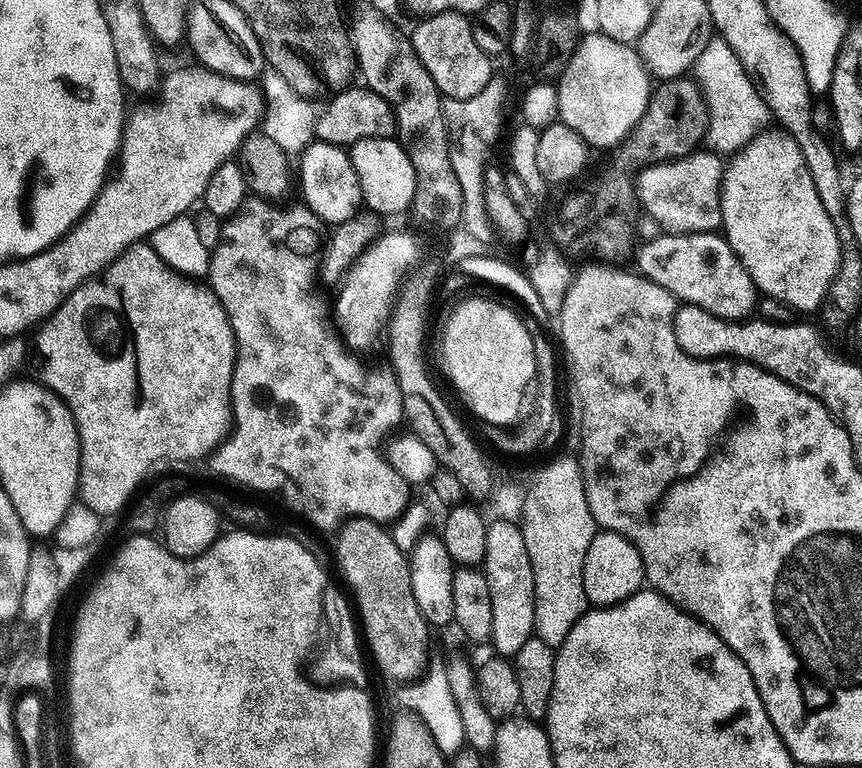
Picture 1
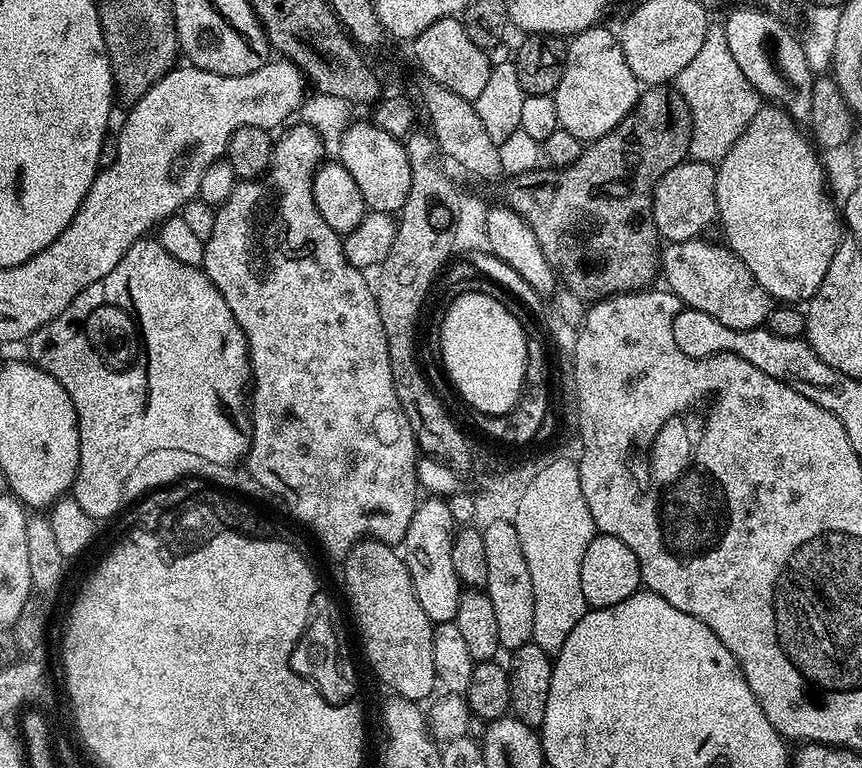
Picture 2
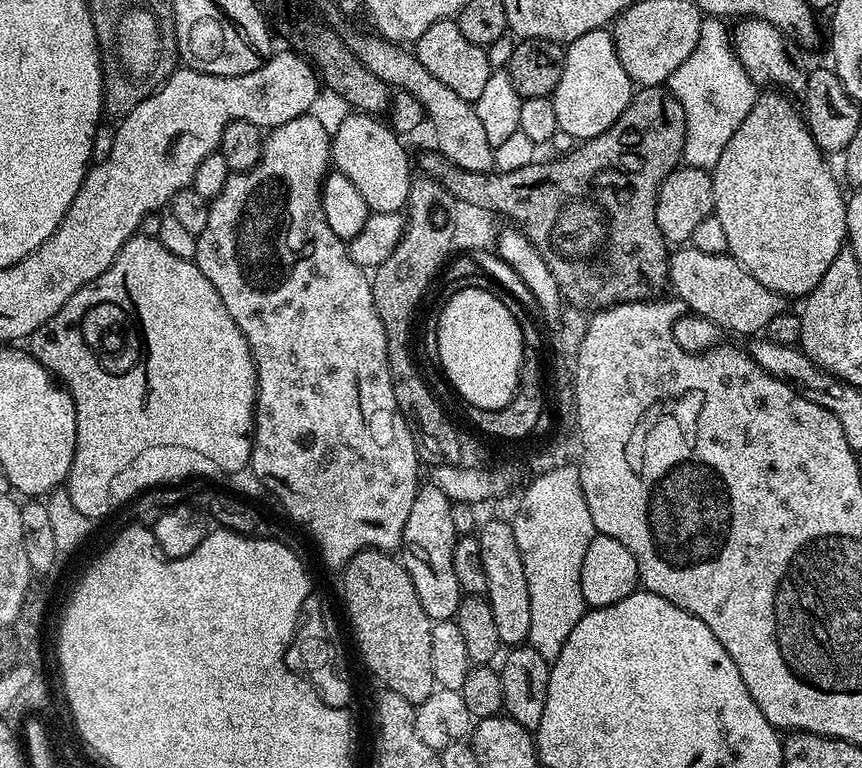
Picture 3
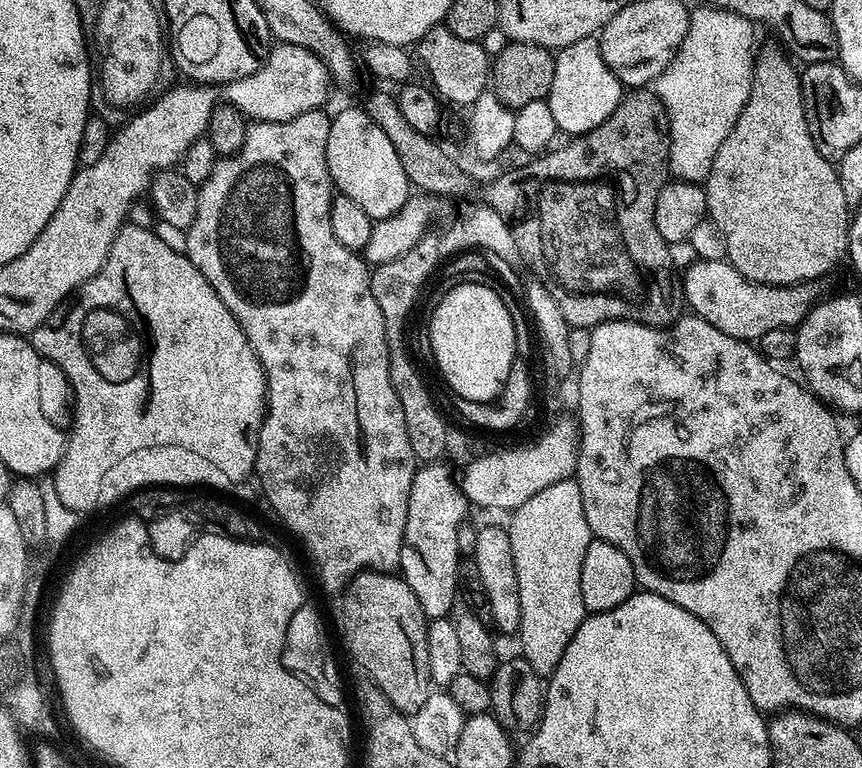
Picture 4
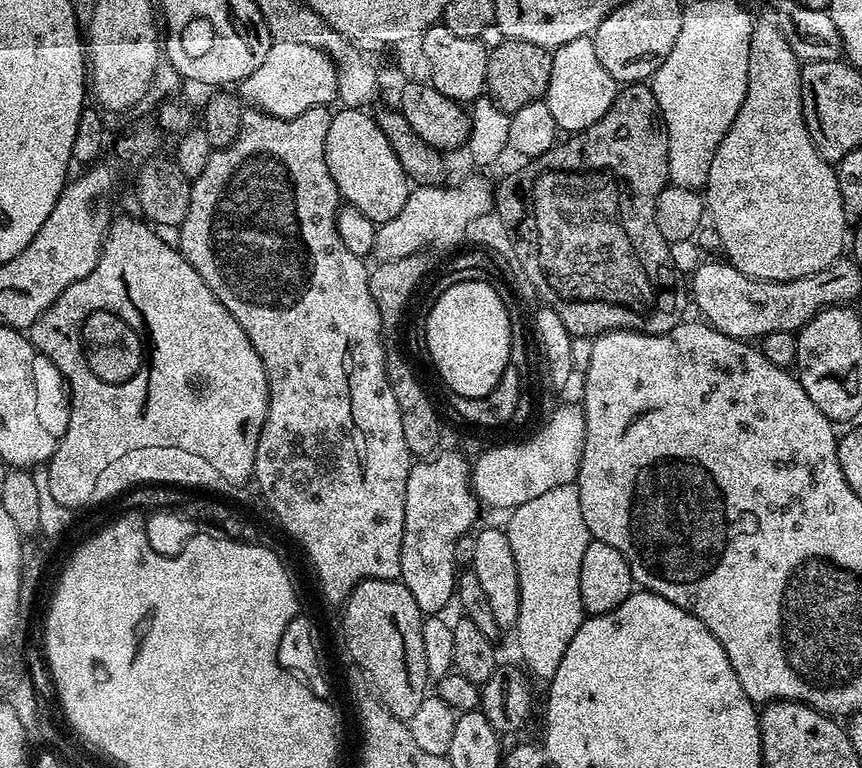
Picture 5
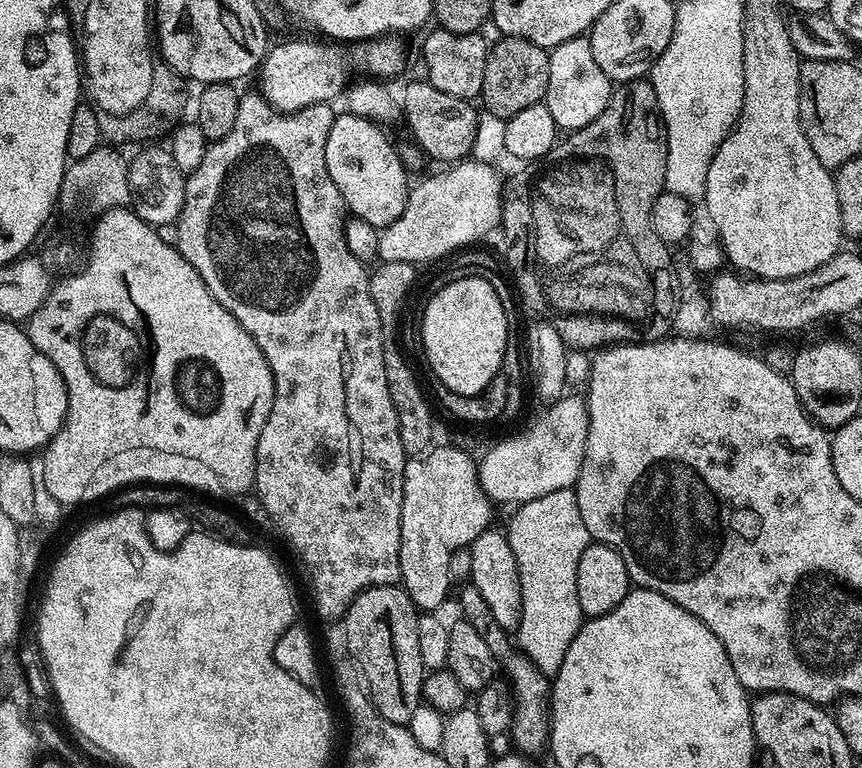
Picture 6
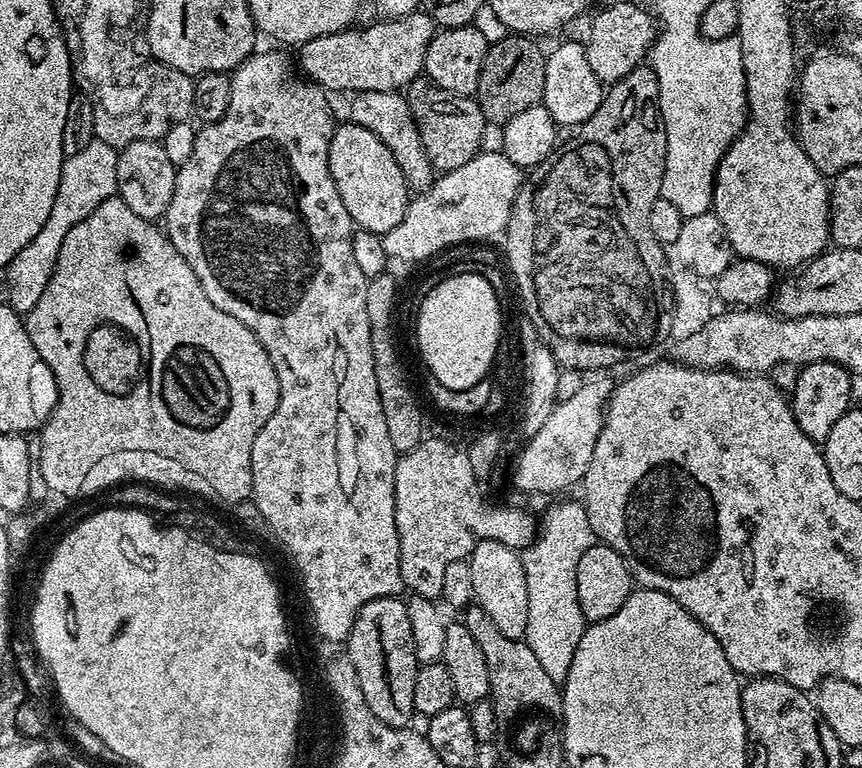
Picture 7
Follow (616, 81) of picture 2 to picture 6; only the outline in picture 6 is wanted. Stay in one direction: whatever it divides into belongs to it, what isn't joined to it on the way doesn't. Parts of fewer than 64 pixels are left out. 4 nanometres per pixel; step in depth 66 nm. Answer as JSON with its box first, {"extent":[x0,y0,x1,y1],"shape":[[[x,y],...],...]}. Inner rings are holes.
{"extent":[543,35,614,130],"shape":[[[587,35],[575,36],[562,42],[557,48],[549,51],[548,57],[550,86],[546,90],[543,103],[547,104],[557,129],[575,130],[594,122],[594,118],[598,118],[598,114],[606,110],[614,84],[606,74],[602,74],[598,62],[594,62],[594,54],[590,50]]]}

